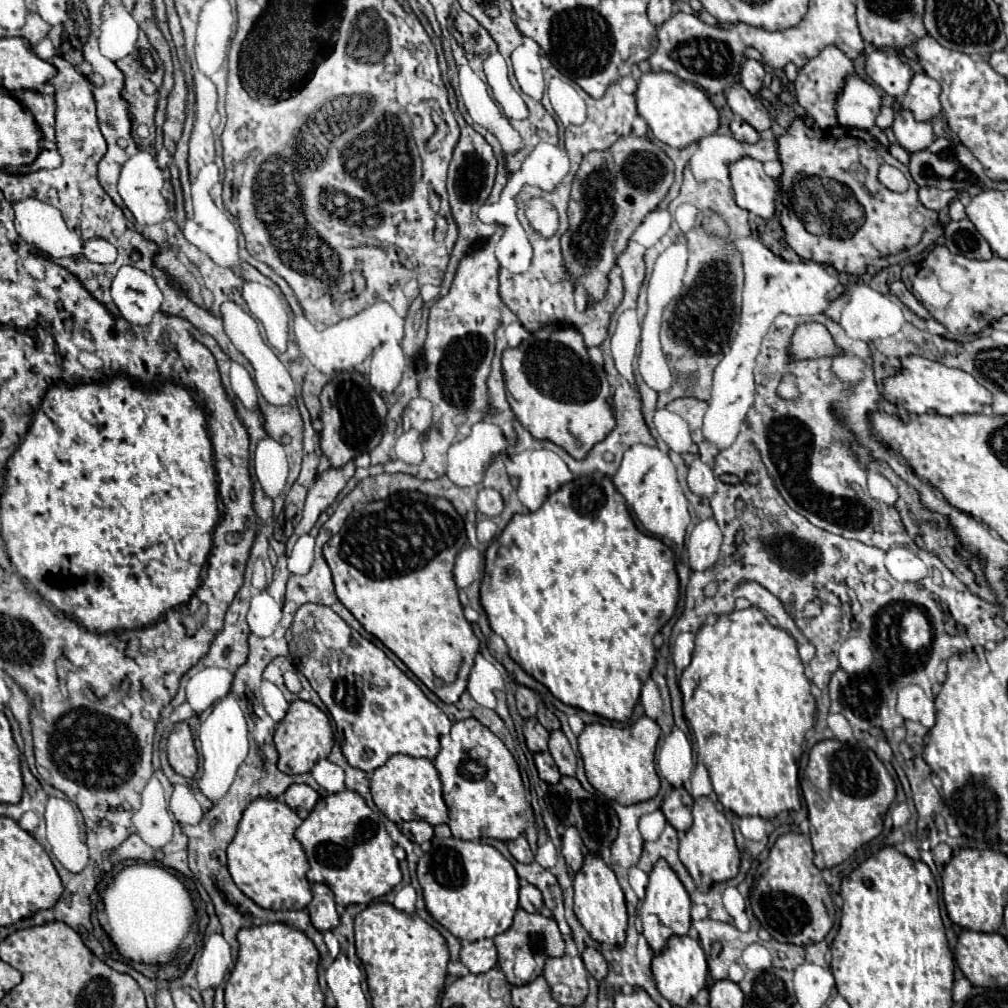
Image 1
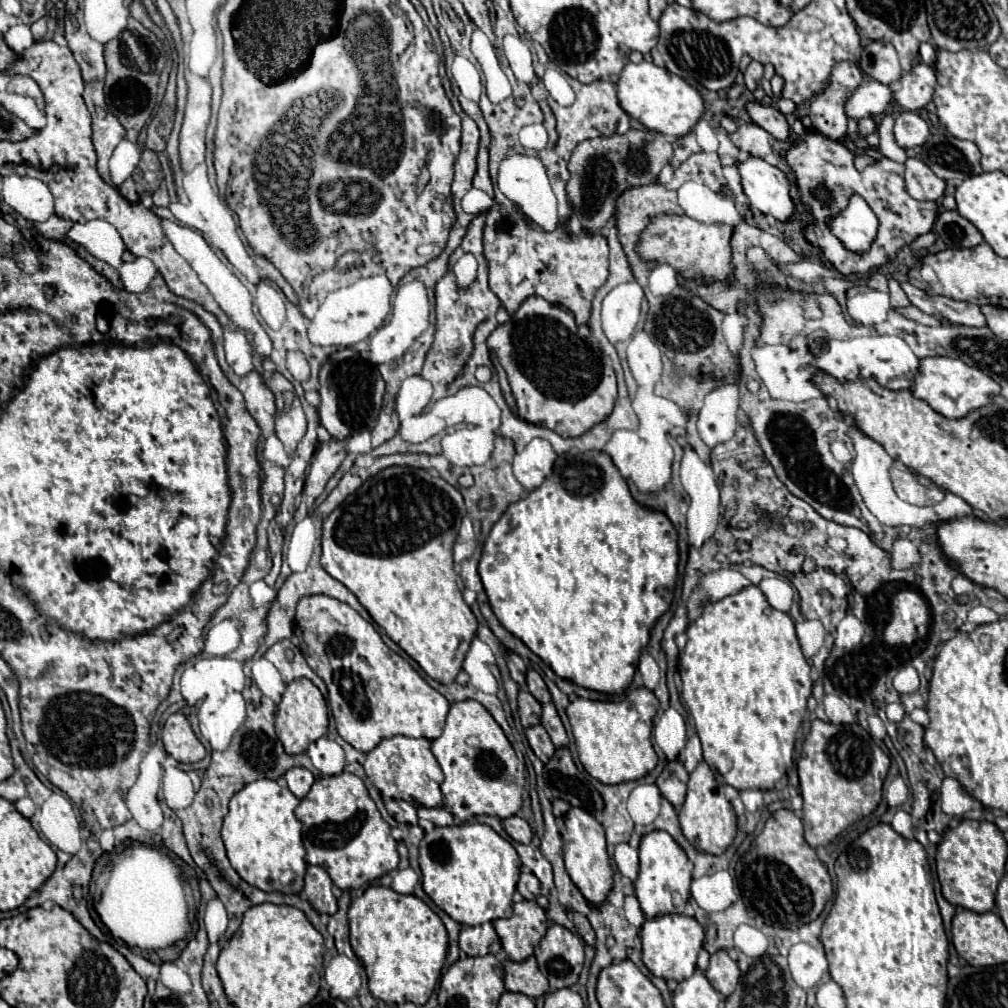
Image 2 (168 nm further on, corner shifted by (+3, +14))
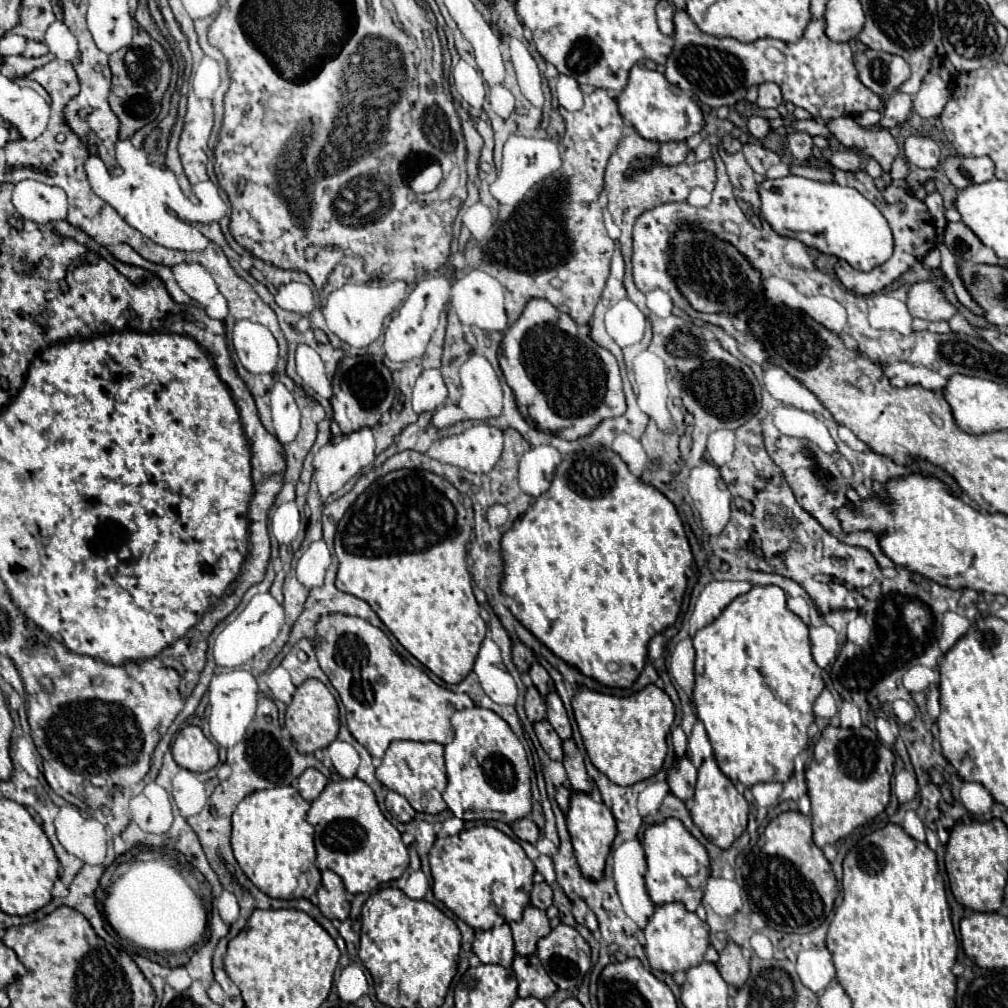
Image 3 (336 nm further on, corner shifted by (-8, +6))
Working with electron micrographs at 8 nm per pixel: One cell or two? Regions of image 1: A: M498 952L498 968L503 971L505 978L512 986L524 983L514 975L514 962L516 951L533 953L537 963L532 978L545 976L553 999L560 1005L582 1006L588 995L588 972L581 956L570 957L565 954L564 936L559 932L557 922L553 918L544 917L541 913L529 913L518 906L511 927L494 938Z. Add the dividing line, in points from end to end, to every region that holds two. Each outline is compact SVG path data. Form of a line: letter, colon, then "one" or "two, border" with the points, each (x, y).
A: two, border (565, 955), (549, 957), (543, 964), (542, 974)

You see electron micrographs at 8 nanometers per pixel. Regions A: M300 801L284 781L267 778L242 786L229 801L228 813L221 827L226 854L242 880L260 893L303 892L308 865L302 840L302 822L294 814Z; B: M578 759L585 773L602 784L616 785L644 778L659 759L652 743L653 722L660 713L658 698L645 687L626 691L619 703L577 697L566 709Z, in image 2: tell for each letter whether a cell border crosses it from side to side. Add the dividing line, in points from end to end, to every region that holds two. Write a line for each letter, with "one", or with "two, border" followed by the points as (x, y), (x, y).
A: one
B: one

